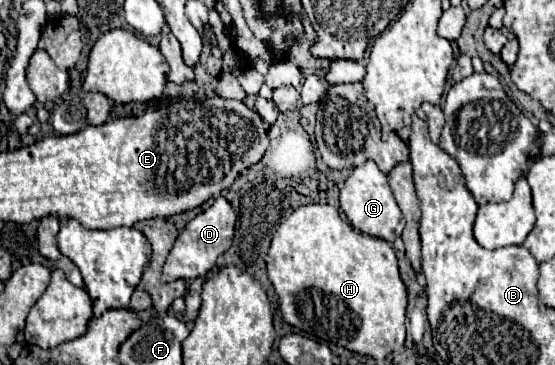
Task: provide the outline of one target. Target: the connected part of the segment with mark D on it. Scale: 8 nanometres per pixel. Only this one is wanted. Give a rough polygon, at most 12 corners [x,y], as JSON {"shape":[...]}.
{"shape":[[224,197],[176,237],[162,281],[204,277],[234,237]]}

